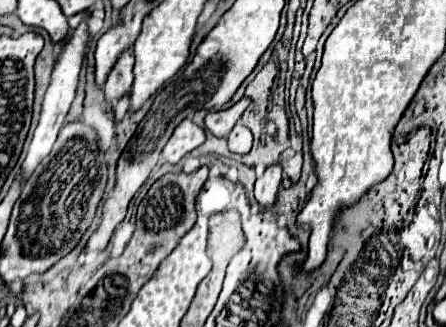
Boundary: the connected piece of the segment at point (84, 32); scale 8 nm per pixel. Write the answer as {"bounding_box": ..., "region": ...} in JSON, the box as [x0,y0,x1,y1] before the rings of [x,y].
{"bounding_box":[20,21,90,181],"region":[[[82,21],[68,37],[68,43],[62,47],[62,51],[58,53],[58,59],[54,63],[54,71],[52,71],[52,81],[50,81],[50,87],[46,91],[46,97],[44,97],[44,103],[42,103],[42,115],[40,115],[40,123],[34,131],[34,137],[32,137],[32,143],[30,143],[30,151],[20,167],[20,173],[22,173],[22,179],[26,181],[34,169],[38,167],[38,163],[52,151],[52,145],[58,137],[58,131],[60,127],[64,125],[64,117],[74,101],[74,95],[76,95],[76,85],[78,85],[78,75],[80,75],[80,67],[82,67],[82,59],[86,55],[86,45],[90,41],[90,33],[88,33],[88,25],[86,21]]]}

